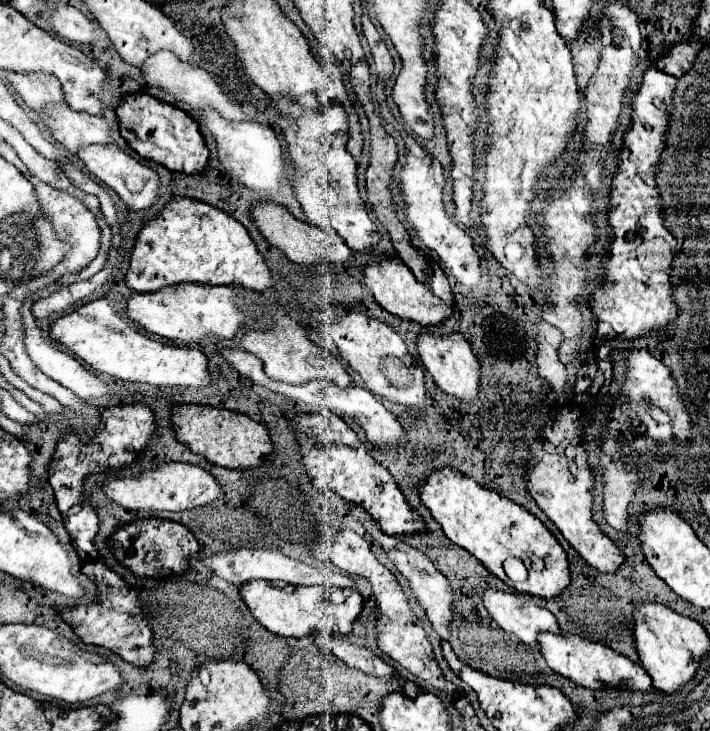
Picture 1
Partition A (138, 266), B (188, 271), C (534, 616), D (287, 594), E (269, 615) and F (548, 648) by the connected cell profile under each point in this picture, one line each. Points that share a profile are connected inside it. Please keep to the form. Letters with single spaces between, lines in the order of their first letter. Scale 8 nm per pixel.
A B
C
D E
F

